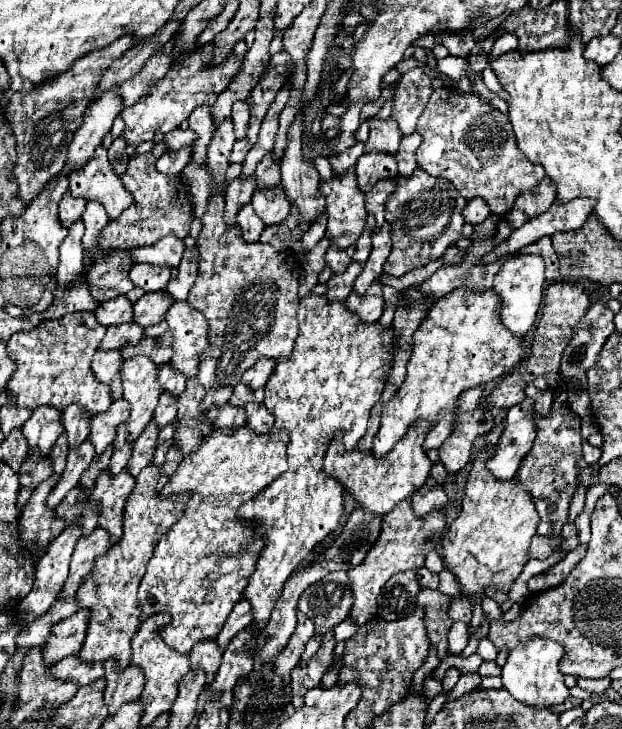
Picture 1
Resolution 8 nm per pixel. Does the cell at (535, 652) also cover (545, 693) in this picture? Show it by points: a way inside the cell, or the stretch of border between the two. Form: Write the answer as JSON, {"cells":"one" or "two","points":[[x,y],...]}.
{"cells":"one","points":[[541,672]]}

